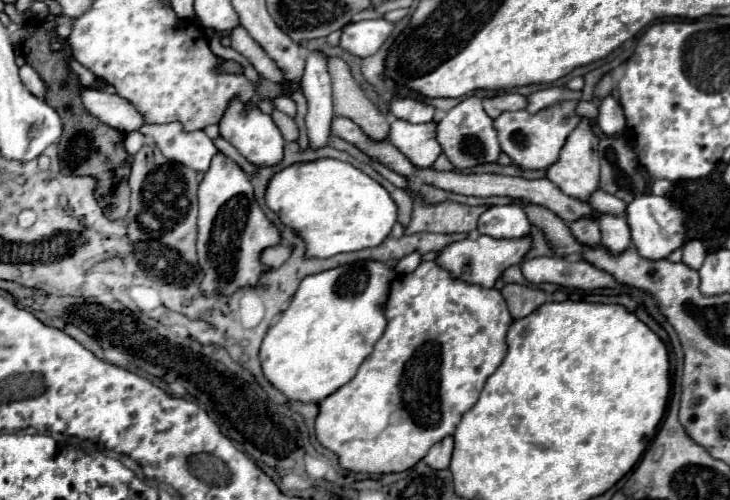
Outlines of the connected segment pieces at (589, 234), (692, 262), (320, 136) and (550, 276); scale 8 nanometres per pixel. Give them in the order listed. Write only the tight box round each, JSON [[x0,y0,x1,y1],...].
[[583,218,601,246],[683,240,707,270],[301,52,333,150],[521,258,617,290]]

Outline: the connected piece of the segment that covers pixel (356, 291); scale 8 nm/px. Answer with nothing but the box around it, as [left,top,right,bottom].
[259,262,397,404]

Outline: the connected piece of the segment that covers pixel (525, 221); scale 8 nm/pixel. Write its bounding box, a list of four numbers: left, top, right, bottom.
[477,206,531,238]

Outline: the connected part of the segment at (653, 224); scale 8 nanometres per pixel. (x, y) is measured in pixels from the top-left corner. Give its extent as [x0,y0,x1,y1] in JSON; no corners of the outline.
[627,194,689,260]

